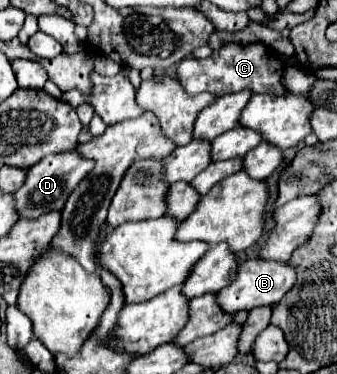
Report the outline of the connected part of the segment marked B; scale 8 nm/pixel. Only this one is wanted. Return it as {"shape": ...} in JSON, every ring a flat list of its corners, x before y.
{"shape":[[249,258,243,264,239,264,235,280,219,290,215,294,217,306,225,314,237,314,241,310,253,310,259,306,271,306,277,304,295,284,295,270,291,270,291,264,283,262,263,262,261,258]]}

